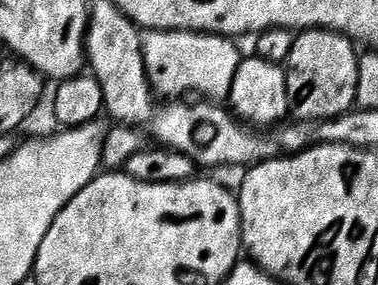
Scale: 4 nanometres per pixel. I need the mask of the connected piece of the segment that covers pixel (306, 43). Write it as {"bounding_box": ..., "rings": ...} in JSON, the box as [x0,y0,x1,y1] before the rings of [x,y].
{"bounding_box":[284,30,359,122],"rings":[[[304,30],[295,37],[292,56],[284,63],[288,80],[288,100],[291,115],[300,122],[327,122],[348,114],[356,106],[356,84],[358,83],[359,51],[351,39],[334,30]]]}

